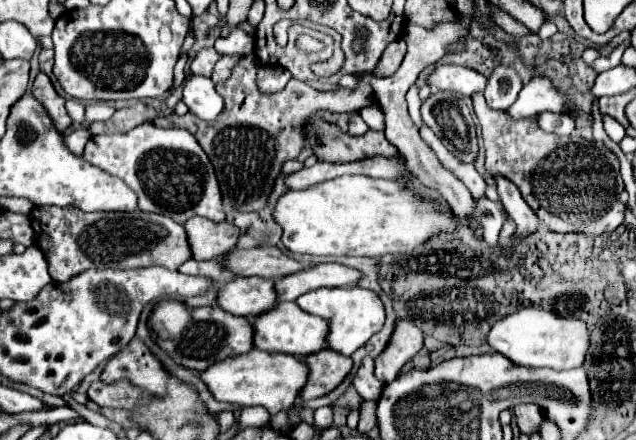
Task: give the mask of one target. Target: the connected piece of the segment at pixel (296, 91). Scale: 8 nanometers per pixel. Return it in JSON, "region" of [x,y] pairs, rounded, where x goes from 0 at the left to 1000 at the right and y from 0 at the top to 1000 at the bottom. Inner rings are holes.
{"region":[[[385,127],[373,155],[366,155],[366,173],[341,195],[341,209],[354,223],[354,255],[335,277],[322,282],[310,273],[300,255],[291,264],[278,264],[275,255],[259,259],[244,273],[247,286],[272,286],[291,291],[303,300],[325,345],[332,373],[341,386],[341,409],[347,423],[351,468],[369,473],[376,482],[404,482],[420,468],[423,441],[432,423],[436,400],[442,395],[448,364],[464,364],[476,336],[473,291],[483,268],[492,268],[502,250],[520,255],[552,255],[568,250],[586,227],[586,200],[564,186],[561,205],[536,200],[530,209],[502,209],[473,182],[458,182],[448,205],[432,214],[404,209],[401,168],[404,168],[404,132]]]}

